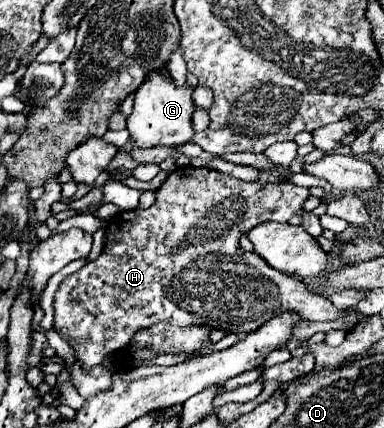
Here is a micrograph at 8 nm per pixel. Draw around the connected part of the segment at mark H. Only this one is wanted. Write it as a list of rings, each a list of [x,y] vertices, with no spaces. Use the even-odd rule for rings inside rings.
[[[195,166],[173,170],[155,192],[155,204],[145,210],[138,208],[121,212],[117,220],[119,228],[115,228],[115,218],[111,218],[101,256],[87,262],[81,270],[61,282],[53,302],[53,328],[73,346],[81,366],[91,370],[91,366],[103,364],[105,356],[125,348],[137,330],[149,328],[157,322],[167,322],[181,328],[207,324],[211,328],[223,328],[235,334],[249,334],[285,310],[297,310],[301,318],[319,322],[329,322],[349,314],[353,308],[333,306],[329,298],[307,290],[305,282],[281,274],[263,258],[257,254],[247,254],[239,246],[239,238],[253,226],[267,220],[287,222],[293,214],[303,210],[303,202],[309,196],[309,188],[295,186],[291,182],[243,182],[217,170]]]

